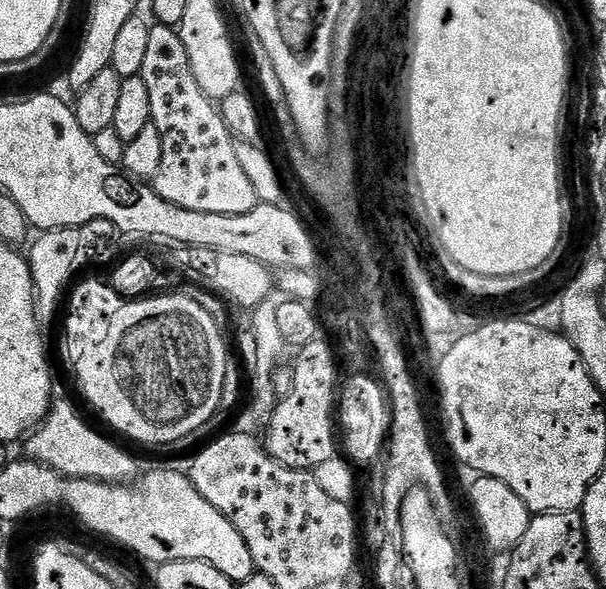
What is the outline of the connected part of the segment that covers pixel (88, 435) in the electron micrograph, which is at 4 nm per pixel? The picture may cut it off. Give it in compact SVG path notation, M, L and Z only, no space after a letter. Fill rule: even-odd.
M54 399L49 415L40 428L32 433L28 444L28 455L32 459L39 464L46 464L48 468L54 468L63 476L72 476L79 480L104 480L106 484L116 484L128 481L128 476L138 475L136 462L119 445L112 444L107 437L88 428L69 400Z

